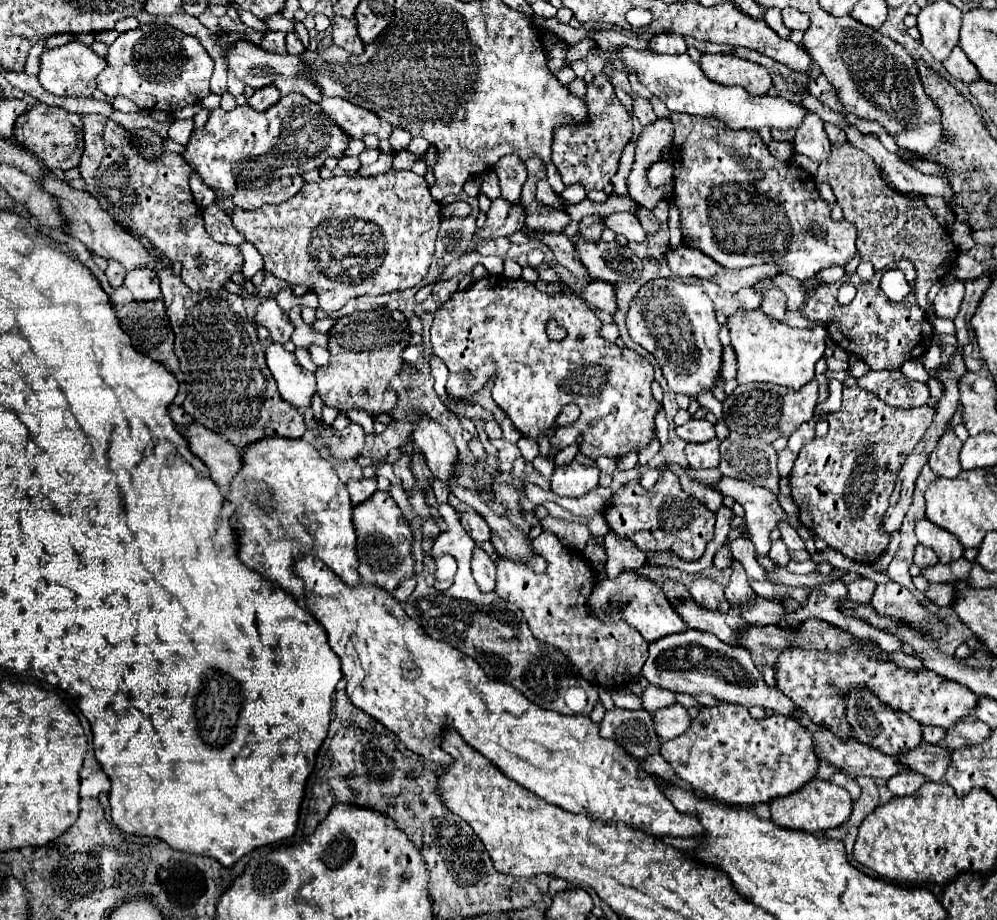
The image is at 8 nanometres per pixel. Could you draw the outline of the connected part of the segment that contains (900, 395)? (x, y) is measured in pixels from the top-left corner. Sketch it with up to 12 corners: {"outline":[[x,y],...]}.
{"outline":[[870,370],[858,388],[896,408],[924,406],[928,386],[902,372]]}

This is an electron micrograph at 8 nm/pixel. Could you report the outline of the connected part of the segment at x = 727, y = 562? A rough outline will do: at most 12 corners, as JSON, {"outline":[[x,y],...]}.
{"outline":[[730,548],[714,554],[714,568],[726,570],[732,566]]}

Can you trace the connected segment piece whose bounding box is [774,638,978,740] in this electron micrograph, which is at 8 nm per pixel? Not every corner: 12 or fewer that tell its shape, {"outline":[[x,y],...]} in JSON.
{"outline":[[786,646],[776,686],[852,738],[846,696],[868,688],[922,726],[950,728],[978,696],[862,652]]}

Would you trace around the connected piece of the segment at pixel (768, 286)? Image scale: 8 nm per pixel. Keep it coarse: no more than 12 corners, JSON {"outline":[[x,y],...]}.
{"outline":[[756,282],[764,288],[764,314],[776,320],[786,316],[786,296],[772,282]]}

